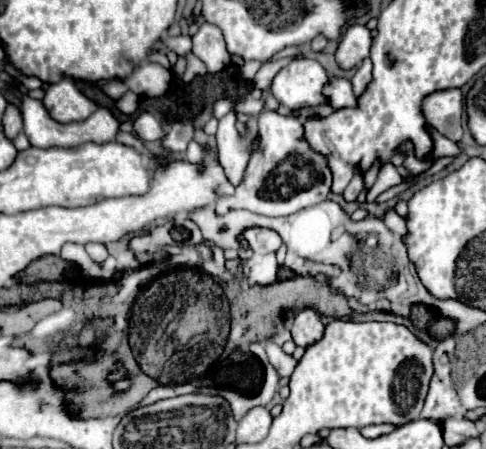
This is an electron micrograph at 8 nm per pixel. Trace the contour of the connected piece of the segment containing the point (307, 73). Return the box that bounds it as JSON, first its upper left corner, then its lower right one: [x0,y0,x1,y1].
[272,57,330,109]

